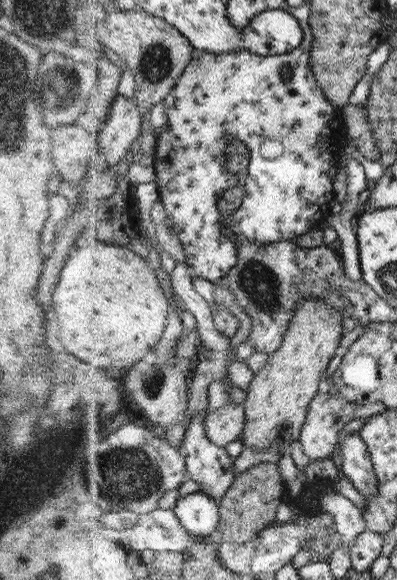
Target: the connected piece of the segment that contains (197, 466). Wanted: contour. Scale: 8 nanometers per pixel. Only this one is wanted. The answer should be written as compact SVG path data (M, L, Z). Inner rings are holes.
M209 412L198 414L188 430L188 438L182 444L184 451L188 456L188 471L204 492L208 492L211 497L222 501L225 494L231 489L231 486L238 478L238 467L236 467L237 456L230 456L228 449L216 444L207 436L207 419Z

